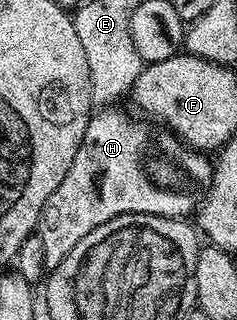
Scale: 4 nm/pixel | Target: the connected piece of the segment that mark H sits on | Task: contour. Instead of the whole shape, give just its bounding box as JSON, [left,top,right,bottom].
[38,107,210,268]

